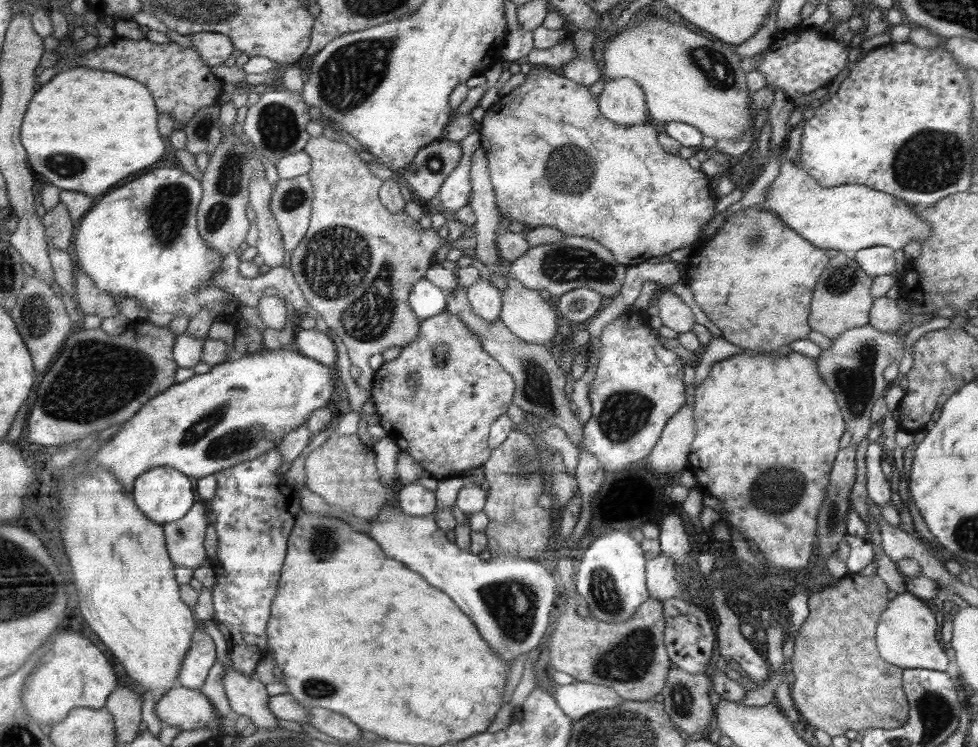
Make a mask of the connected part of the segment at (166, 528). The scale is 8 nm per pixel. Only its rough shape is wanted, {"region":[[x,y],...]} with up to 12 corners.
{"region":[[197,495],[184,518],[162,525],[175,566],[194,570],[204,548],[207,503]]}

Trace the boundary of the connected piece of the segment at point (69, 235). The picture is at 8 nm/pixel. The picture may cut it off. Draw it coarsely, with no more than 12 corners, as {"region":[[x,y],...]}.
{"region":[[58,201],[42,217],[49,246],[70,248],[77,226]]}

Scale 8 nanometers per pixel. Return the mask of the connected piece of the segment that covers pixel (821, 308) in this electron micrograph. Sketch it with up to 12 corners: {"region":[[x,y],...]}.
{"region":[[830,258],[811,299],[810,329],[834,341],[868,325],[873,278]]}

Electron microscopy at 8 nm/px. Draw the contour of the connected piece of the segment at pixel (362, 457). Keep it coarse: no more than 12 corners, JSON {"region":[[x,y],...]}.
{"region":[[324,428],[305,460],[307,488],[347,516],[397,507],[374,449]]}

